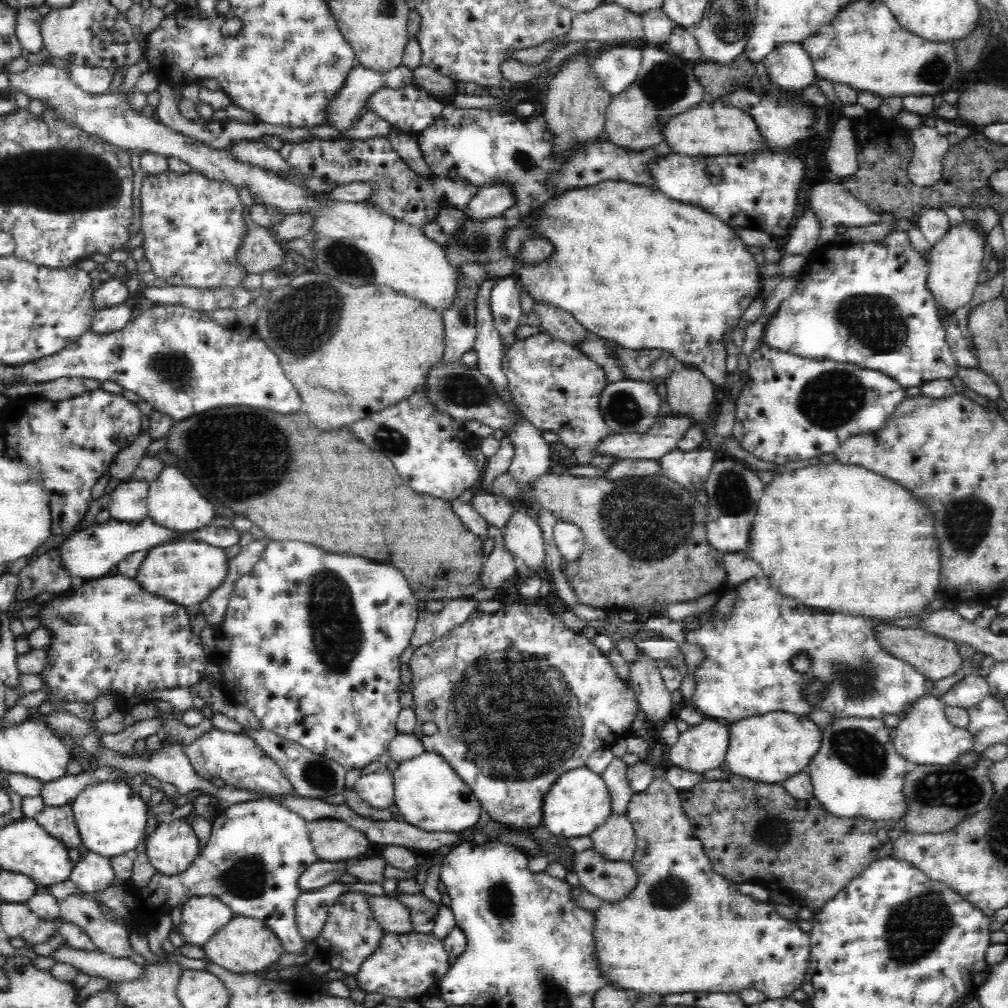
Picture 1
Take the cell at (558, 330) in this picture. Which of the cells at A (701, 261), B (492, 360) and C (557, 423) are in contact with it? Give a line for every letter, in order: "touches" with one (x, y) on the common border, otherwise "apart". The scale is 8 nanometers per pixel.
A: touches (565, 311)
B: apart
C: touches (561, 340)

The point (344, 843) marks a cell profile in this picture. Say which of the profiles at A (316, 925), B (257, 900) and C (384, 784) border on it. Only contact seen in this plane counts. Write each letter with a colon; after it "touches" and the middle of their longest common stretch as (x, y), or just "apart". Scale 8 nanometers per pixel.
A: apart
B: touches (310, 842)
C: apart

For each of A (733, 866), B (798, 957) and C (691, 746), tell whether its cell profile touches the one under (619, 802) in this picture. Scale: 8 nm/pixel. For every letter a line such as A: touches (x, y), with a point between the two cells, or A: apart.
A: apart
B: touches (628, 803)
C: apart

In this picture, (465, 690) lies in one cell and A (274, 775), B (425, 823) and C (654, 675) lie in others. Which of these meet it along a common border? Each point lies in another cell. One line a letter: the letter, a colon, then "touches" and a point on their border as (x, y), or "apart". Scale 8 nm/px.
A: apart
B: touches (457, 775)
C: touches (636, 697)

